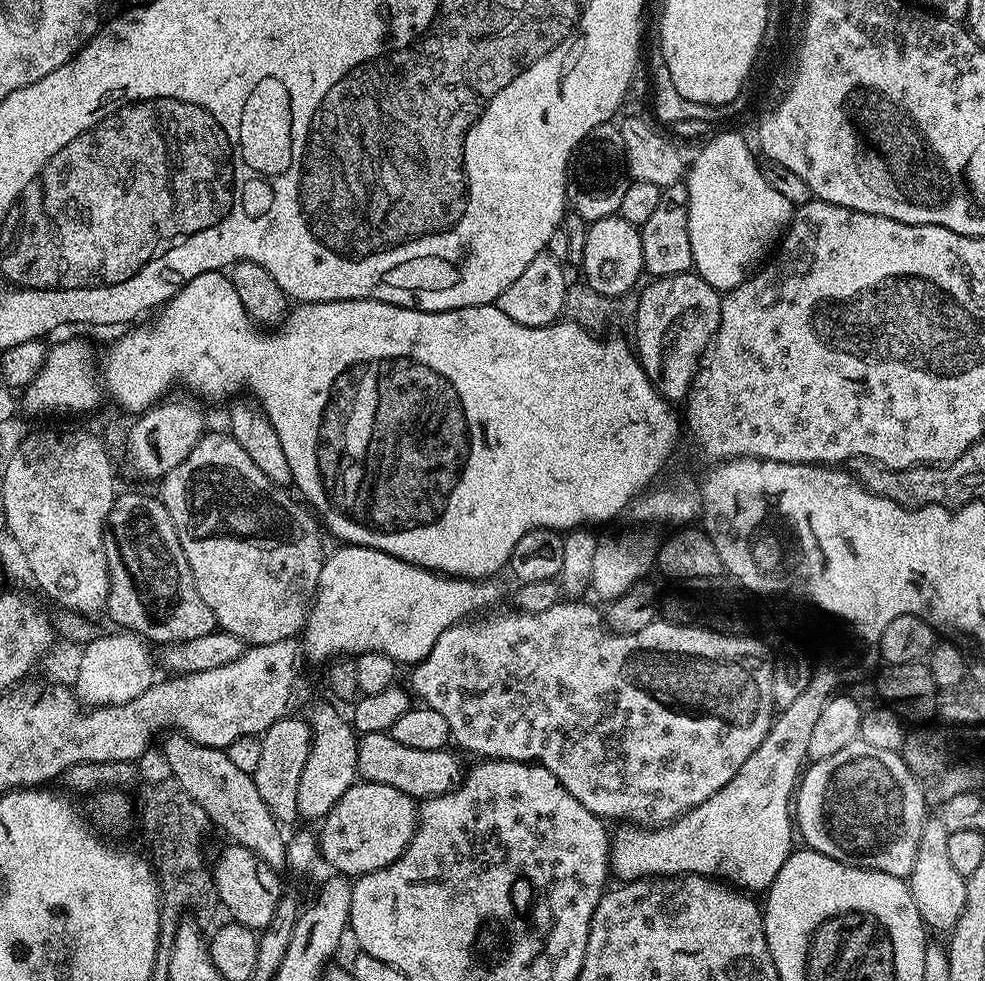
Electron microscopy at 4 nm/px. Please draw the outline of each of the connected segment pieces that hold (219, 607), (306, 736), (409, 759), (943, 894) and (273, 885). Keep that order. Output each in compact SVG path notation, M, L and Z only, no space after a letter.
M209 431L196 443L194 450L186 459L178 462L178 466L174 466L174 470L170 470L162 477L158 484L160 487L159 499L164 501L166 510L174 522L178 542L186 554L186 562L190 562L190 570L194 574L198 594L202 594L202 602L206 602L206 606L210 606L217 625L223 631L234 634L238 639L243 640L248 646L293 639L303 629L304 623L308 620L308 614L314 607L318 578L322 574L322 566L326 559L324 544L320 541L321 525L318 523L317 517L291 491L288 493L288 490L285 490L281 485L266 478L266 474L262 474L262 470L258 470L257 463L250 458L250 454L246 454L246 450L242 450L242 446L238 446L238 442L233 436L221 432Z
M285 718L274 722L259 737L262 755L258 757L258 770L254 770L250 775L254 786L258 786L258 794L262 794L262 802L270 806L270 814L274 814L276 823L287 826L297 822L299 817L298 801L296 790L298 780L304 764L310 754L313 741L313 729L293 718Z
M387 732L361 735L357 748L359 775L365 781L394 786L394 790L402 790L402 794L412 797L417 802L423 802L429 796L441 796L451 792L460 785L466 775L465 765L460 765L459 758L452 750L410 750L410 746L394 742L392 735Z
M932 822L925 827L922 842L918 842L918 858L914 860L914 870L907 876L906 883L925 925L931 931L933 928L936 932L951 933L966 906L968 882L950 863L950 834L943 824Z
M232 844L220 856L220 861L214 864L215 899L224 903L235 923L243 928L263 930L272 923L278 910L278 902L282 899L280 892L280 875L277 869L271 868L258 854L254 854L241 844Z

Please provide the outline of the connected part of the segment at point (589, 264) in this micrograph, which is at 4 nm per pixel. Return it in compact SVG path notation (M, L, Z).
M619 214L591 221L586 234L582 268L583 279L599 294L611 298L624 298L636 283L641 283L640 276L645 275L640 228L626 222L626 218Z

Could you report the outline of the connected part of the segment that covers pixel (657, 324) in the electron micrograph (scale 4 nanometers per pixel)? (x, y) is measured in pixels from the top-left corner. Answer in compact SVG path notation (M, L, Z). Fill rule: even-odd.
M695 271L661 276L648 283L652 284L645 283L644 293L636 300L636 358L652 385L669 402L684 402L692 391L693 380L706 352L705 346L716 339L722 296Z

